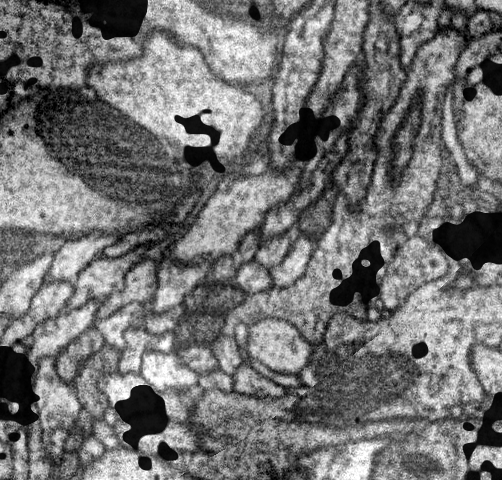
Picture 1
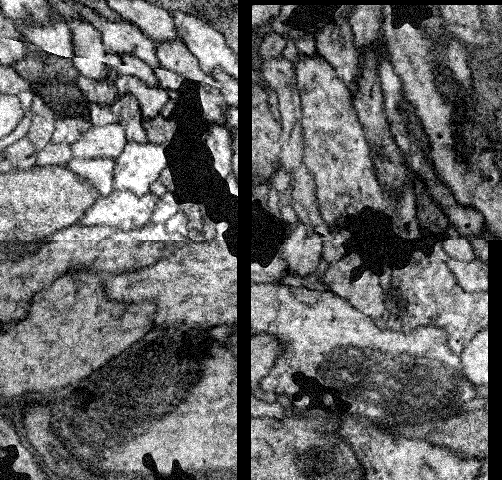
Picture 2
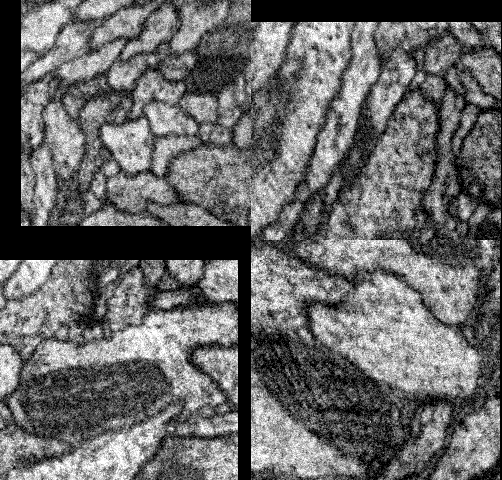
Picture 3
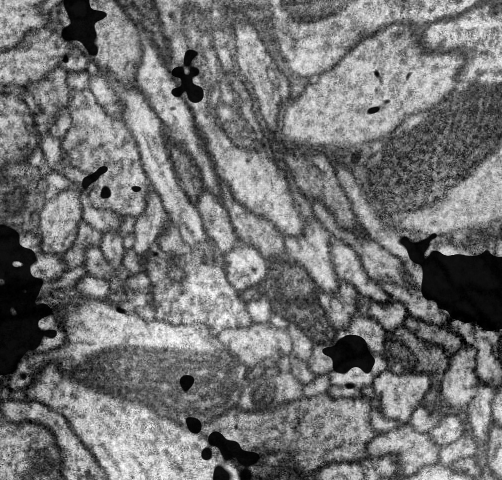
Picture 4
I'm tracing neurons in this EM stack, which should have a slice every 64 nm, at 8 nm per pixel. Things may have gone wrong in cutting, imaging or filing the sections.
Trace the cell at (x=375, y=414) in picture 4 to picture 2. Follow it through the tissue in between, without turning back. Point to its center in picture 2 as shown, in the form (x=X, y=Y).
(x=99, y=172)

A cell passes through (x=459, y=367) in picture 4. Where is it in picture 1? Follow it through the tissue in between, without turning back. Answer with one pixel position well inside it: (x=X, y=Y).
(x=57, y=403)

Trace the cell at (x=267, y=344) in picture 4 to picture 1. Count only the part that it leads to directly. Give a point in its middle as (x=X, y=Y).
(x=275, y=342)

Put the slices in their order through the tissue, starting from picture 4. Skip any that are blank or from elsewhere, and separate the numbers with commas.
4, 3, 2, 1

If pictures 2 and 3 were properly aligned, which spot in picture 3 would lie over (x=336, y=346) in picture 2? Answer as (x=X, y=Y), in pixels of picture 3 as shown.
(x=152, y=361)

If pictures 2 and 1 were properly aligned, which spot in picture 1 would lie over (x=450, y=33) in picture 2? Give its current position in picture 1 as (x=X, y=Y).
(x=299, y=22)

